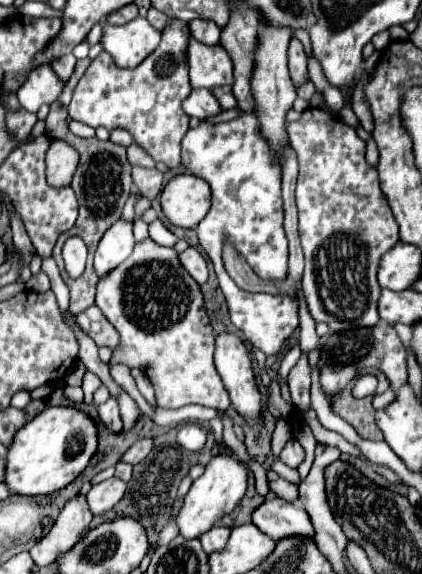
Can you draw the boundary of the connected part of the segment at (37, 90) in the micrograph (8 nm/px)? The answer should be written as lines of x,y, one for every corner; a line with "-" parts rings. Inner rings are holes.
50,65
36,67
26,83
18,89
16,97
20,101
20,107
26,111
36,113
42,105
52,105
64,89
64,81
52,71

